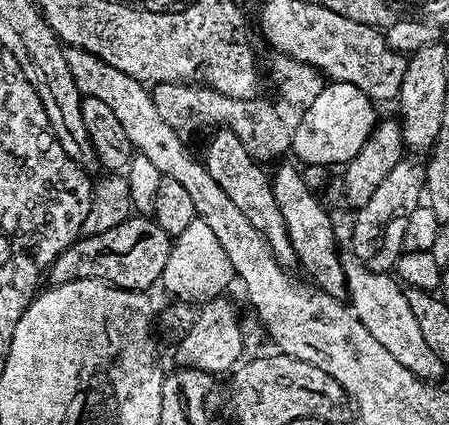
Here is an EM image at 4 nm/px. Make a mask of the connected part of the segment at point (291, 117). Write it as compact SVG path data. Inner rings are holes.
M282 55L273 65L272 71L276 78L284 78L284 103L280 99L235 99L218 93L214 88L195 83L158 83L151 88L150 93L156 96L160 103L160 115L168 119L171 129L176 134L188 137L191 131L200 131L203 127L211 129L230 129L246 145L246 149L256 162L268 165L271 159L279 160L293 150L294 133L298 133L298 125L302 117L306 117L306 109L322 93L326 85L320 71L310 64L300 63Z

